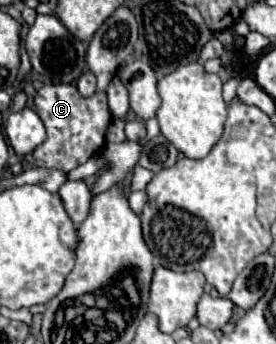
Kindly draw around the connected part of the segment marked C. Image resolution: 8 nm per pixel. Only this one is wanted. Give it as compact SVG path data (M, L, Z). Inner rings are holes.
M50 84L42 86L34 94L34 106L48 132L46 140L32 152L38 168L70 172L76 166L84 164L88 158L102 154L106 132L112 122L106 104L106 92L96 92L88 98L82 98L74 84Z

